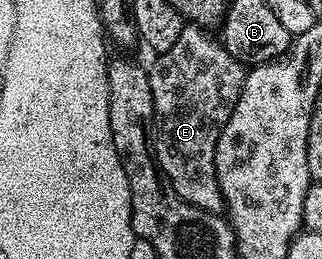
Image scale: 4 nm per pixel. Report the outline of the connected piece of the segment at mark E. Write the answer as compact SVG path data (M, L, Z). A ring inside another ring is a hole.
M185 25L178 33L178 41L170 49L159 52L147 68L152 94L152 117L154 120L154 158L157 168L174 189L174 193L190 205L203 211L220 213L224 211L224 198L216 176L216 146L218 137L234 113L234 105L242 93L246 74L245 64L239 63L220 42L212 39L207 30L195 25Z

